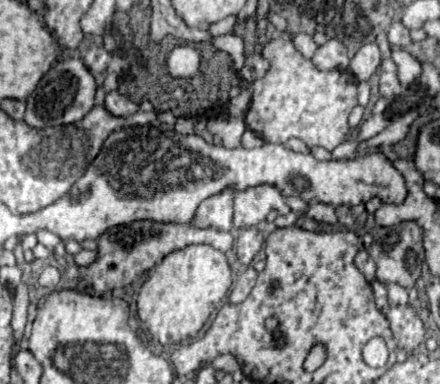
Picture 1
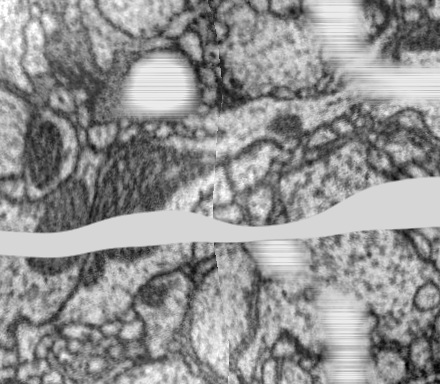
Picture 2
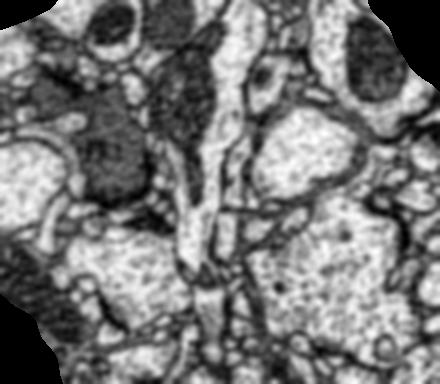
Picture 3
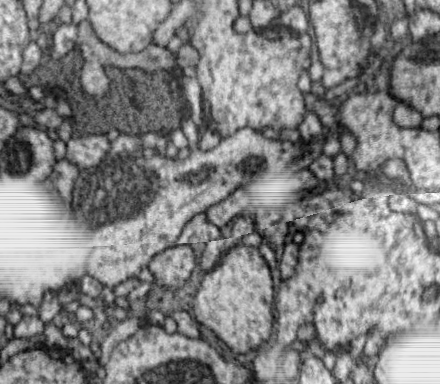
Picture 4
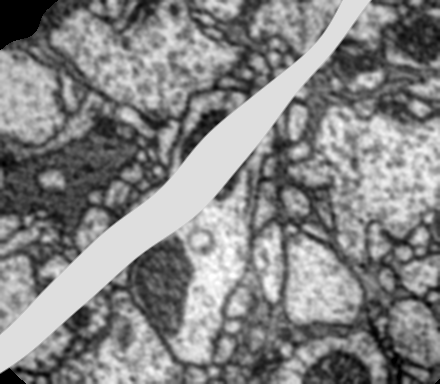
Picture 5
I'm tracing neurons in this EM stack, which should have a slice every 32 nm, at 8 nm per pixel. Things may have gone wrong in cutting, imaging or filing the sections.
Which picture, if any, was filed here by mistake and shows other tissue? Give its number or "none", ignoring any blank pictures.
none

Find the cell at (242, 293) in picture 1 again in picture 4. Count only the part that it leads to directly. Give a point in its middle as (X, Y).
(289, 263)

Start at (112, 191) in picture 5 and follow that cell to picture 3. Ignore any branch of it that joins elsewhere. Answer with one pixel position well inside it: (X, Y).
(145, 117)

